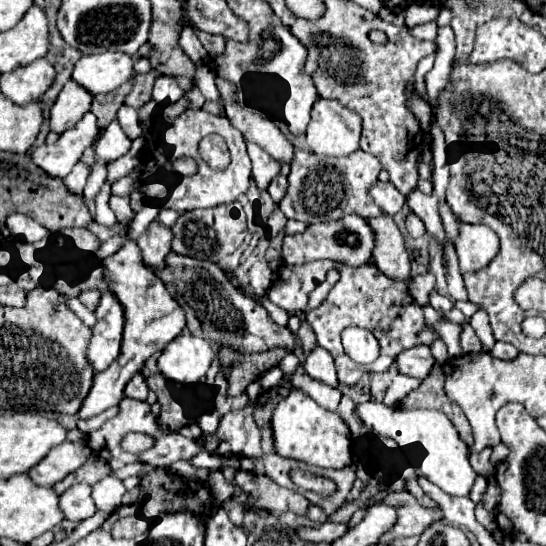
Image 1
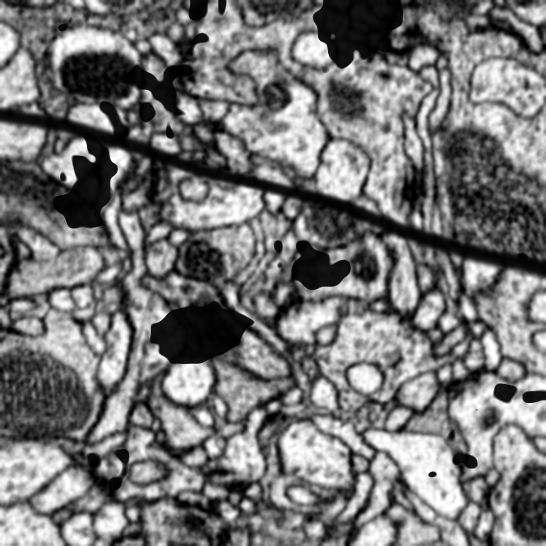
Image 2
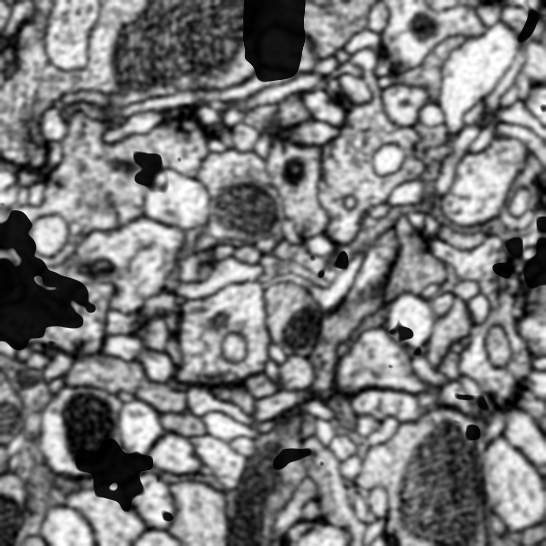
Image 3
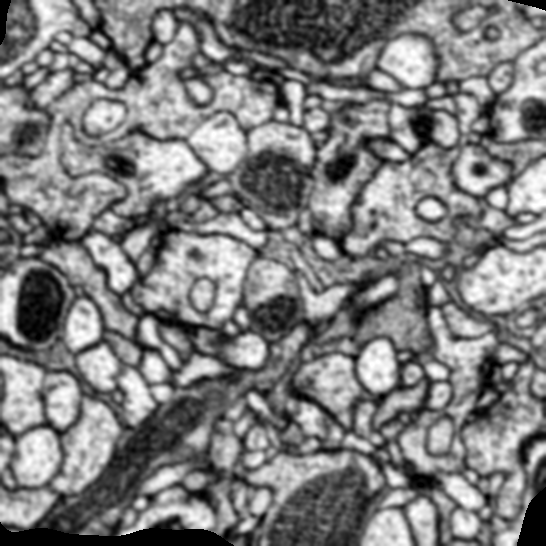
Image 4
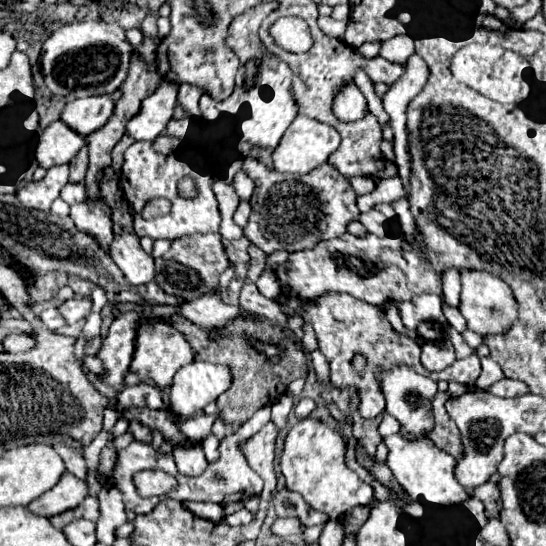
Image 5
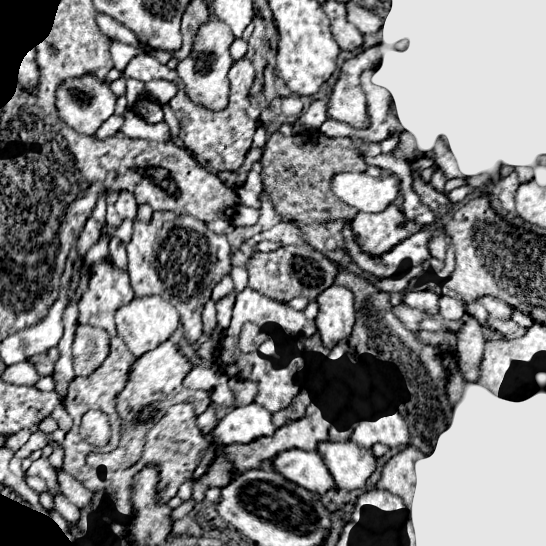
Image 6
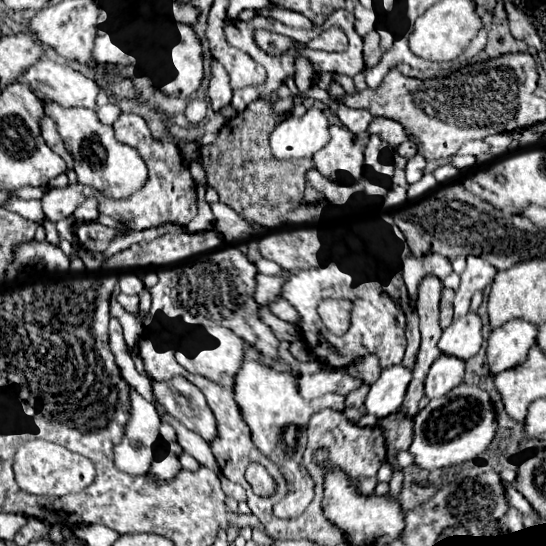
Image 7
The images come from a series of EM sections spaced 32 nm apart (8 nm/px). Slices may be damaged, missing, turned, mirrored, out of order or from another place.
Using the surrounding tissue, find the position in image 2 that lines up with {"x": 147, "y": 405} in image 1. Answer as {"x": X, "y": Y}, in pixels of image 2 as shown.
{"x": 151, "y": 432}

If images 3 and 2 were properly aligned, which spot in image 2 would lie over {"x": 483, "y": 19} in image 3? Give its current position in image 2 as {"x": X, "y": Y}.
{"x": 472, "y": 484}

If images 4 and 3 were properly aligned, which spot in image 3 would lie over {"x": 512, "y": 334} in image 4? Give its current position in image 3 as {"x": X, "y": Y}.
{"x": 513, "y": 225}

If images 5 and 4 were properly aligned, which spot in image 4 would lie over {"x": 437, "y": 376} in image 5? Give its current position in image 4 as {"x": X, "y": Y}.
{"x": 465, "y": 138}

